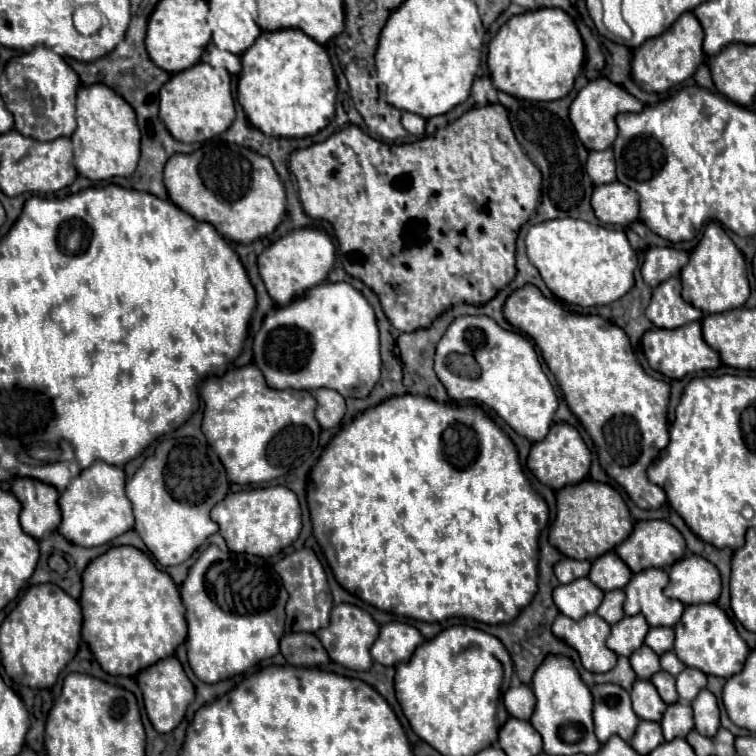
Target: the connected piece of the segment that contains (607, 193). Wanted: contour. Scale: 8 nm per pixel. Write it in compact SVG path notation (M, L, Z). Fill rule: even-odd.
M621 182L595 186L591 206L603 224L629 226L639 218L639 196Z

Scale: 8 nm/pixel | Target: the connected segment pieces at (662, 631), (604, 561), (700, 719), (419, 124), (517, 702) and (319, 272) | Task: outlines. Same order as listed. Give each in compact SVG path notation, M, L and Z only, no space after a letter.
M657 626L657 628L651 628L649 630L649 636L645 636L645 644L649 648L653 648L659 656L673 650L673 628L669 626Z
M607 552L591 562L589 580L597 584L601 590L615 590L623 588L631 578L629 566L617 556L617 552Z
M705 688L699 692L699 696L693 700L693 718L695 718L695 730L703 736L715 736L719 728L719 706L717 698Z
M403 112L401 124L403 124L403 128L407 132L411 132L415 136L423 136L423 132L425 132L425 118L421 118L421 116L413 114L413 112Z
M525 684L513 686L505 692L503 698L505 698L507 712L513 718L529 720L529 716L533 714L533 708L535 708L535 696L533 696L533 690L529 686L525 686Z
M317 228L291 230L289 234L273 242L269 248L265 248L257 258L261 280L265 282L269 296L279 306L289 304L297 294L303 294L311 286L325 282L333 264L335 264L335 246L331 238Z

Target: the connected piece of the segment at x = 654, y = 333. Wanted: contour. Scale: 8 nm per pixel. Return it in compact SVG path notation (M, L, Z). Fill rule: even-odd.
M689 322L689 324L685 324L681 328L673 328L673 330L667 330L667 328L647 330L643 336L643 352L653 370L657 370L673 380L679 380L687 374L715 370L721 364L717 350L713 350L713 348L709 348L709 344L705 344L699 322Z

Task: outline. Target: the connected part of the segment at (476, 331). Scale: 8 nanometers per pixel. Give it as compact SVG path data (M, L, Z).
M459 316L449 324L437 344L435 374L439 376L441 384L447 388L453 400L475 400L493 408L517 434L525 436L531 442L539 442L547 436L549 426L553 422L553 414L557 410L557 396L537 360L533 344L519 332L503 330L489 316Z

